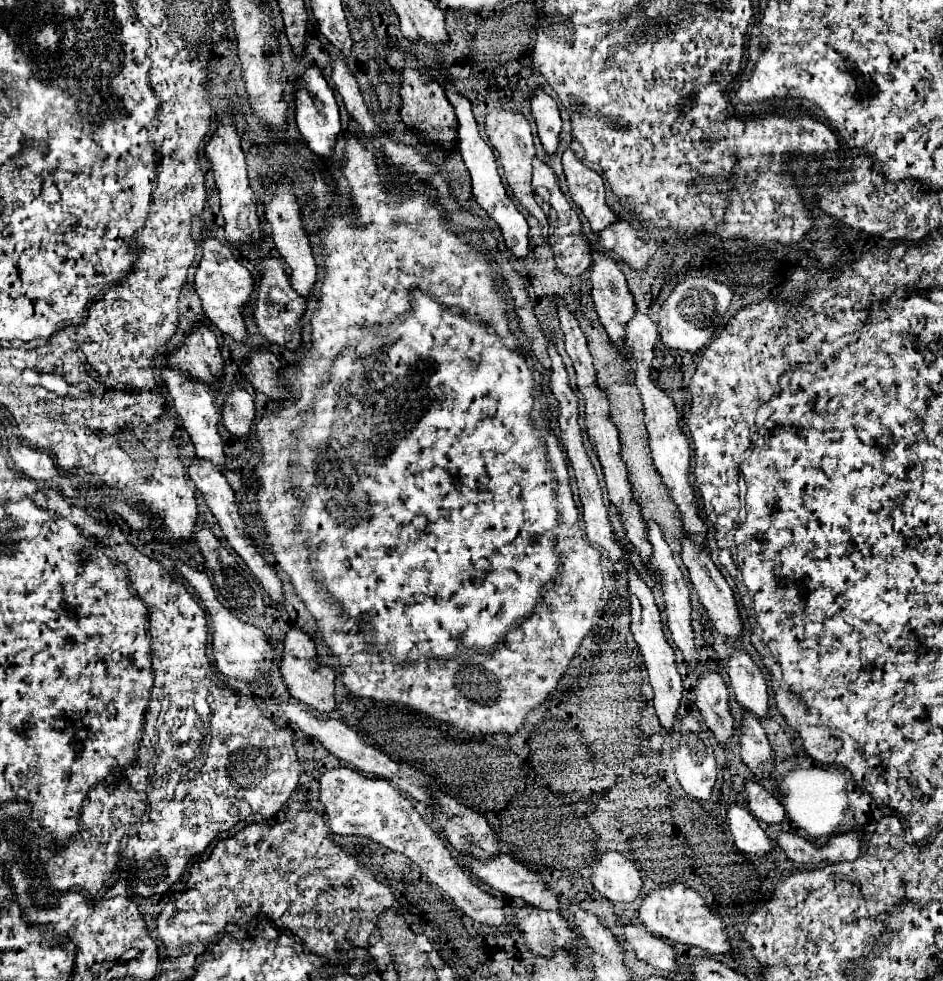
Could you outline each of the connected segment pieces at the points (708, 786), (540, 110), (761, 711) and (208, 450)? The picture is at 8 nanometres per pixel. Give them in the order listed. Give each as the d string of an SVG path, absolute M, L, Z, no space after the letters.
M693 716L683 718L681 744L675 752L675 770L681 788L689 796L697 800L709 800L717 780L717 766L709 732L701 730L699 726L701 724Z
M537 90L531 98L531 114L537 124L537 134L549 156L557 154L559 134L561 134L561 116L555 100L543 90Z
M733 648L733 654L727 662L727 672L737 702L757 718L769 718L767 684L757 664L743 650Z
M165 366L163 368L163 382L169 390L169 394L173 396L175 400L175 410L177 414L181 416L183 420L183 426L185 430L189 432L193 444L195 444L195 452L201 460L209 460L213 462L219 472L225 472L225 462L227 462L227 456L225 456L225 450L223 450L223 440L217 432L217 424L219 424L219 412L213 404L213 396L209 394L207 386L203 382L197 382L195 378L189 378L185 374L181 374L179 370L173 370L171 366Z

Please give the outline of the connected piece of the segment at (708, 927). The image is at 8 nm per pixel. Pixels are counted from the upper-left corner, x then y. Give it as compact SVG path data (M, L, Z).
M671 884L667 888L647 894L643 898L639 918L643 926L659 938L667 938L671 942L701 948L713 956L735 956L735 948L729 942L727 926L723 924L721 916L711 910L711 906L703 900L703 896L687 888L685 884Z

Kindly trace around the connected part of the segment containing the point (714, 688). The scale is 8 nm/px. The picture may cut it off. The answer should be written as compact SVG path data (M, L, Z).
M705 674L691 692L695 694L695 702L703 714L707 728L725 748L733 738L735 720L729 712L729 692L723 678L719 674Z

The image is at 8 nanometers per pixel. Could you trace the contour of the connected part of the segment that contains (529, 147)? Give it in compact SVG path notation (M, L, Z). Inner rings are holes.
M493 110L487 114L487 122L485 122L485 132L489 136L489 142L493 144L493 148L499 154L499 162L505 174L505 180L513 192L513 196L519 200L519 204L537 218L539 226L541 226L541 236L547 240L547 230L549 230L549 220L545 220L543 210L539 208L537 200L535 200L535 190L531 186L531 162L535 156L535 146L533 146L533 136L531 136L531 126L525 120L525 116L521 116L519 112L507 112L507 110Z

